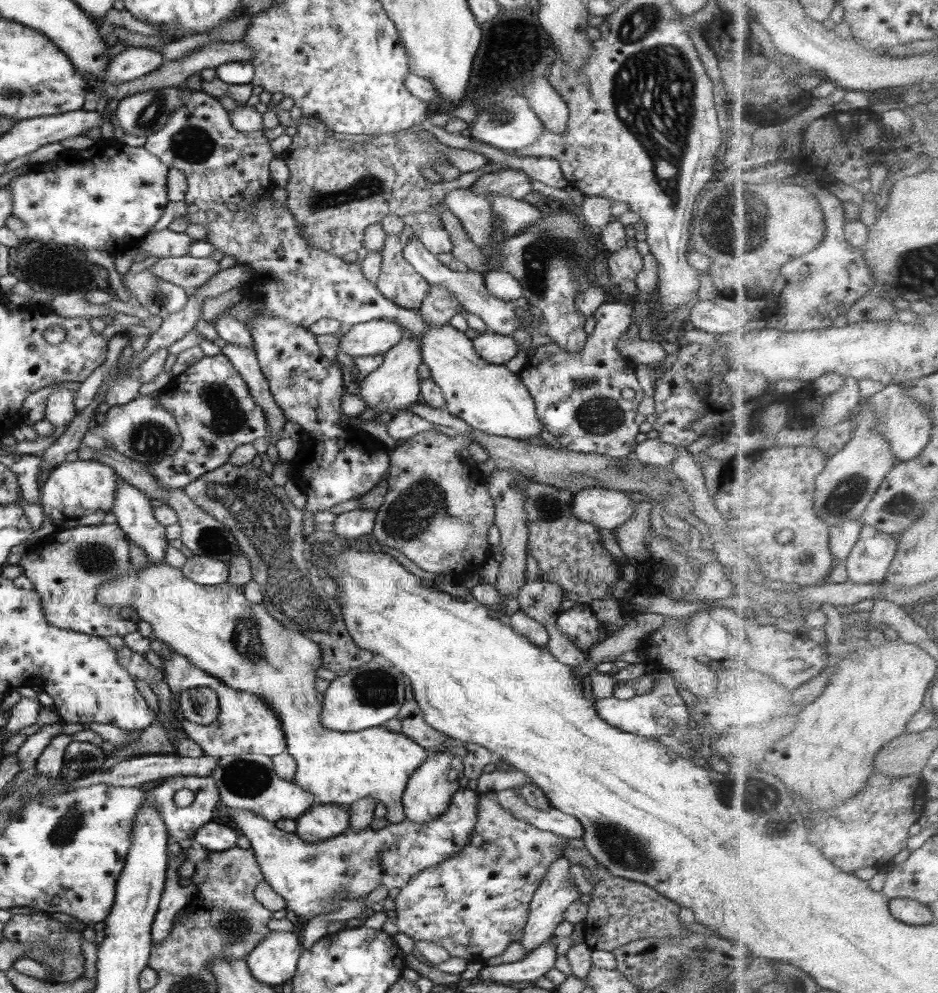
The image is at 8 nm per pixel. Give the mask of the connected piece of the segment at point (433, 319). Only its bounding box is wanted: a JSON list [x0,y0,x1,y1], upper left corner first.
[418,285,459,326]

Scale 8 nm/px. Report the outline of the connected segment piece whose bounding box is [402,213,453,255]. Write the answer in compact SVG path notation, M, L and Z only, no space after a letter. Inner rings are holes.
M410 213L402 219L410 226L420 242L435 255L451 252L453 244L448 231L436 215L430 213Z

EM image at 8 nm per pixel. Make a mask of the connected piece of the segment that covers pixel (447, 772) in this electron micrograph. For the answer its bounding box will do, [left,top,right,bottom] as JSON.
[401,749,464,824]

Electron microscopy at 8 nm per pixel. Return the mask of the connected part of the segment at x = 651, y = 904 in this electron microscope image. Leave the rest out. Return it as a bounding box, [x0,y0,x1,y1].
[584,875,690,952]

